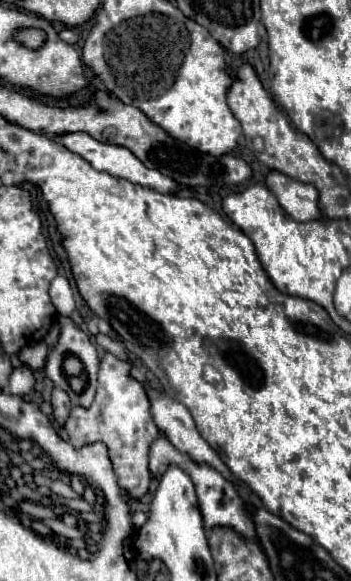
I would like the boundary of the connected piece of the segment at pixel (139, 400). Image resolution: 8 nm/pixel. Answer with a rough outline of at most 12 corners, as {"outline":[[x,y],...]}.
{"outline":[[105,353],[89,409],[65,423],[75,449],[105,443],[117,485],[147,493],[159,429],[131,365]]}

